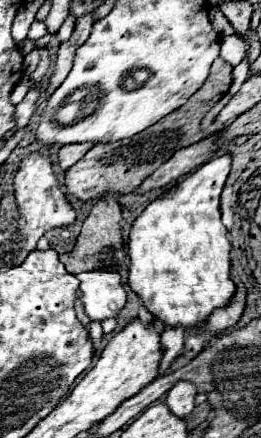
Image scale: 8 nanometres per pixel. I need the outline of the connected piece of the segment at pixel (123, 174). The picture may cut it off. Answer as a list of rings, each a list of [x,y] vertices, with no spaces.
[[[221,57],[213,61],[211,75],[203,83],[203,87],[193,95],[187,105],[167,115],[157,125],[145,129],[145,133],[135,135],[125,141],[113,141],[113,143],[97,143],[83,159],[79,159],[67,173],[65,173],[65,187],[67,193],[81,201],[91,201],[105,193],[131,193],[135,191],[161,163],[165,163],[175,151],[189,147],[191,143],[197,143],[203,139],[201,135],[201,119],[207,115],[207,111],[229,91],[231,87],[231,71],[233,67],[225,63]]]

